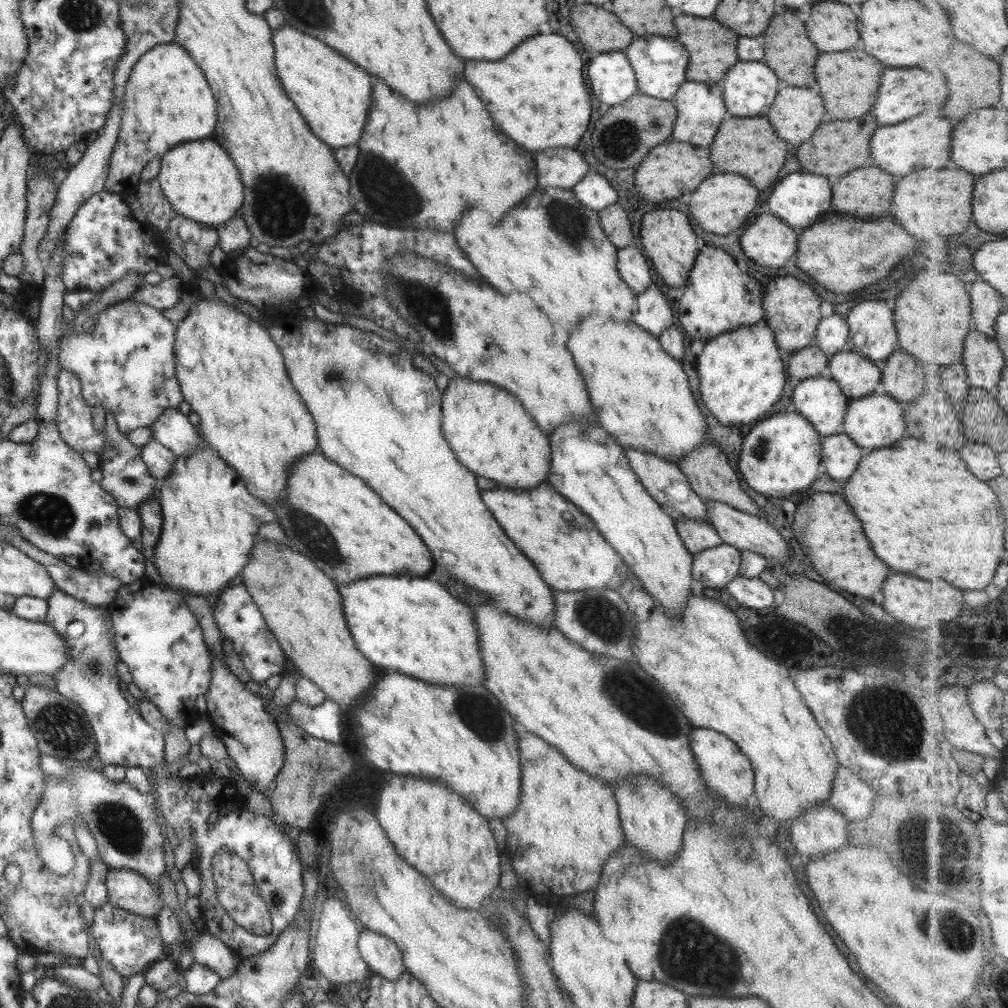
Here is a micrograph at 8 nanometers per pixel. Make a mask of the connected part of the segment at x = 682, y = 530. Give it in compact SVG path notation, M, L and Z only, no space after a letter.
M675 520L674 527L687 552L692 555L722 543L715 529L702 520Z

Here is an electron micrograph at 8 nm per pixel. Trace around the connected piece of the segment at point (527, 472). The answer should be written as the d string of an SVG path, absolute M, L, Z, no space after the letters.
M449 378L441 392L441 434L457 460L475 476L499 482L509 490L529 490L546 482L549 470L549 444L547 438L537 430L533 420L521 408L521 402L503 392L503 389L489 386L485 382L471 382L467 378Z

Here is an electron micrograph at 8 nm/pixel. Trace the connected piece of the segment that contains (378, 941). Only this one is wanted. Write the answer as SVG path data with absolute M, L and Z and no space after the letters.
M361 929L357 939L357 950L372 974L385 980L395 980L404 970L401 951L386 936Z

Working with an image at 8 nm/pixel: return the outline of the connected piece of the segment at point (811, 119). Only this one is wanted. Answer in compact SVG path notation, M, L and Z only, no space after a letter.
M787 86L775 94L767 118L781 140L799 144L819 126L823 112L821 98L815 92Z

